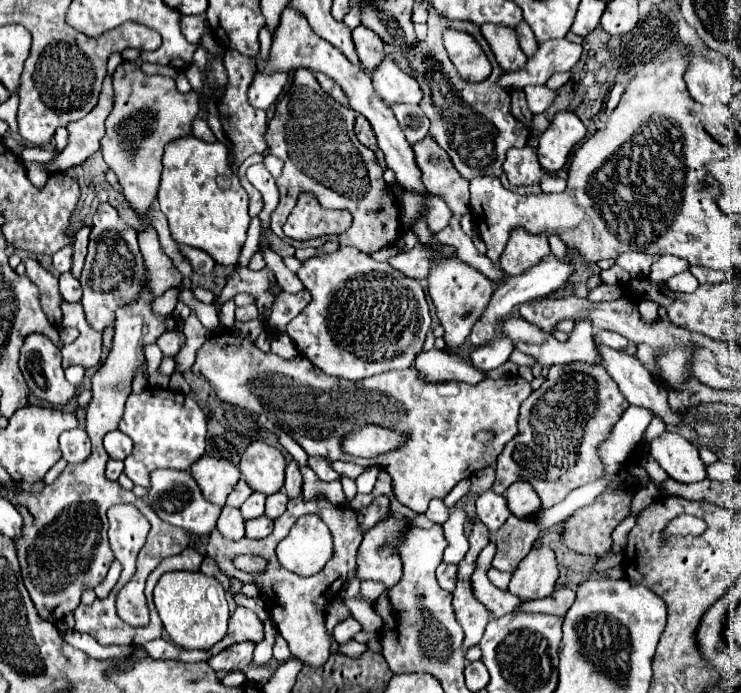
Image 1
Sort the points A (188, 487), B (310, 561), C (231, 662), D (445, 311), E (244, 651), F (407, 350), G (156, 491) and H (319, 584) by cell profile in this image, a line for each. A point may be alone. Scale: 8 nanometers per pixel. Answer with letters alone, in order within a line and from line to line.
A G
B
C E
D
F
H

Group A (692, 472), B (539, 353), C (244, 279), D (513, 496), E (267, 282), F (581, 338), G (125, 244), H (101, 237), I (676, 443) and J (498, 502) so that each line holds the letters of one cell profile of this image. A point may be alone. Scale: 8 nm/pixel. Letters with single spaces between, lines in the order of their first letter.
A I
B F
C E
D
G H
J

